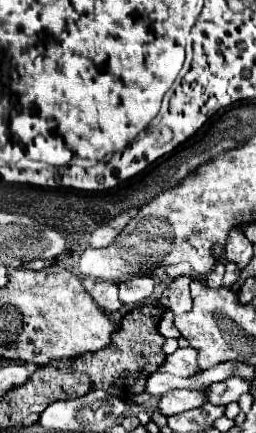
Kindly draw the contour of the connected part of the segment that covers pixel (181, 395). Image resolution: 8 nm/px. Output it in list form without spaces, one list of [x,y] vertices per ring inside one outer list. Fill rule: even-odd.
[[[174,389],[174,391],[168,391],[160,397],[158,401],[158,411],[166,417],[170,415],[176,415],[176,413],[182,413],[182,411],[190,411],[190,409],[196,409],[200,407],[202,403],[206,401],[206,389],[194,389],[194,391],[188,391],[188,389]]]

